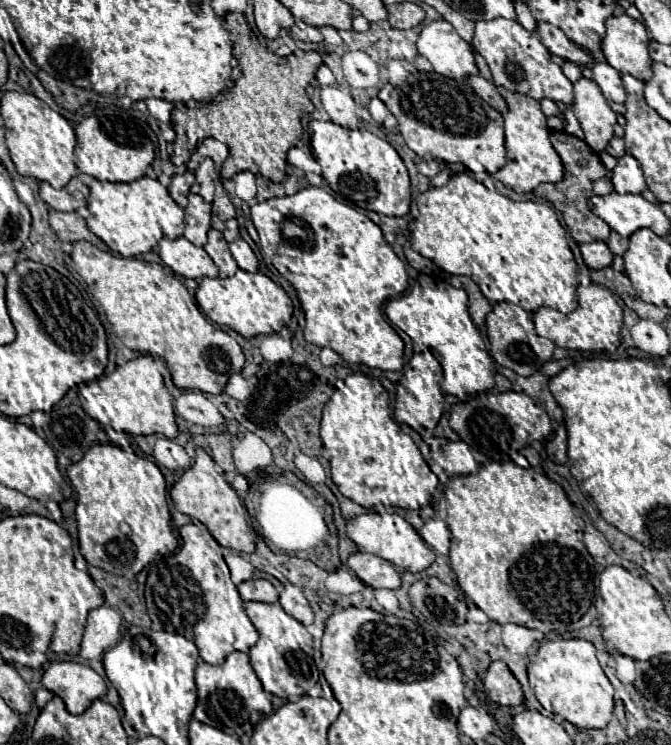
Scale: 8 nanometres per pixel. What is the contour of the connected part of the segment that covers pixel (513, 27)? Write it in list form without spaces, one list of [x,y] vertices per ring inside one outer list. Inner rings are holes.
[[[497,18],[491,22],[477,22],[473,46],[487,60],[493,74],[493,82],[497,86],[503,86],[511,92],[527,94],[535,100],[549,98],[553,102],[563,102],[563,104],[573,102],[573,84],[563,76],[561,68],[551,60],[551,54],[541,42],[539,34],[525,30],[517,20]]]

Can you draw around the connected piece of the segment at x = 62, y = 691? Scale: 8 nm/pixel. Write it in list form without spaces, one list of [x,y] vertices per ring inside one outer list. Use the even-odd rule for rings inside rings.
[[[53,662],[45,670],[41,684],[59,696],[71,714],[85,712],[107,690],[105,680],[93,668],[77,662]]]

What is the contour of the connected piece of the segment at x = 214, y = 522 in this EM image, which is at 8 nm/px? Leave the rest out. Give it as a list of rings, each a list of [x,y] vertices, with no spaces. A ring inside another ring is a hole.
[[[195,448],[195,462],[189,470],[183,472],[181,480],[171,488],[171,500],[181,514],[197,518],[201,524],[205,524],[211,536],[221,546],[233,548],[245,554],[255,552],[254,535],[245,520],[245,506],[241,504],[237,492],[225,482],[213,458],[203,448]]]

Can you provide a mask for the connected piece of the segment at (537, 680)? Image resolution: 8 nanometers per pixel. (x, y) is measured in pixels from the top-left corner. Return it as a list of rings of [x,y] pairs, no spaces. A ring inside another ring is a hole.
[[[547,640],[539,646],[527,666],[529,684],[541,702],[551,702],[551,712],[575,724],[577,728],[605,728],[613,716],[613,686],[601,670],[595,646],[587,640]]]

